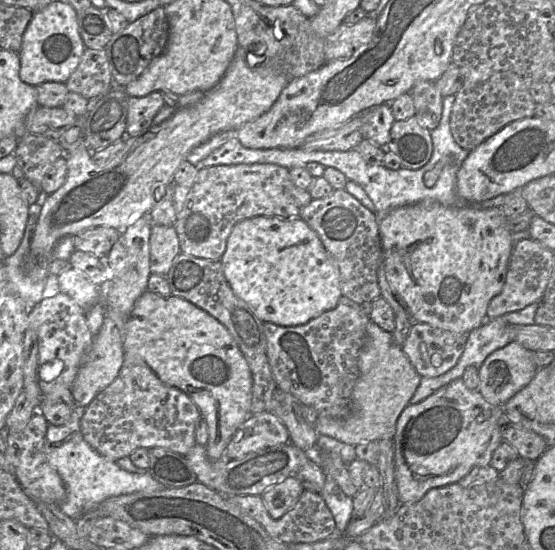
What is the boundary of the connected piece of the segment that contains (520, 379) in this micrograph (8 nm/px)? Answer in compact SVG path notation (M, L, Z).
M513 340L483 361L478 370L478 390L489 403L502 406L532 380L538 369L532 360L532 350Z

